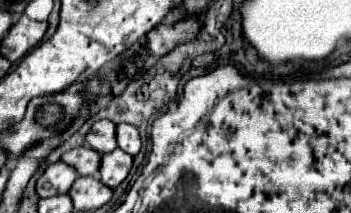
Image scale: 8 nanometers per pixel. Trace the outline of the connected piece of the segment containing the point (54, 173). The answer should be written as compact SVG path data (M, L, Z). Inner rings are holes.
M63 161L51 163L43 171L43 175L37 179L37 193L39 193L39 197L67 193L75 179L77 179L75 167L67 167L67 163L63 163Z

